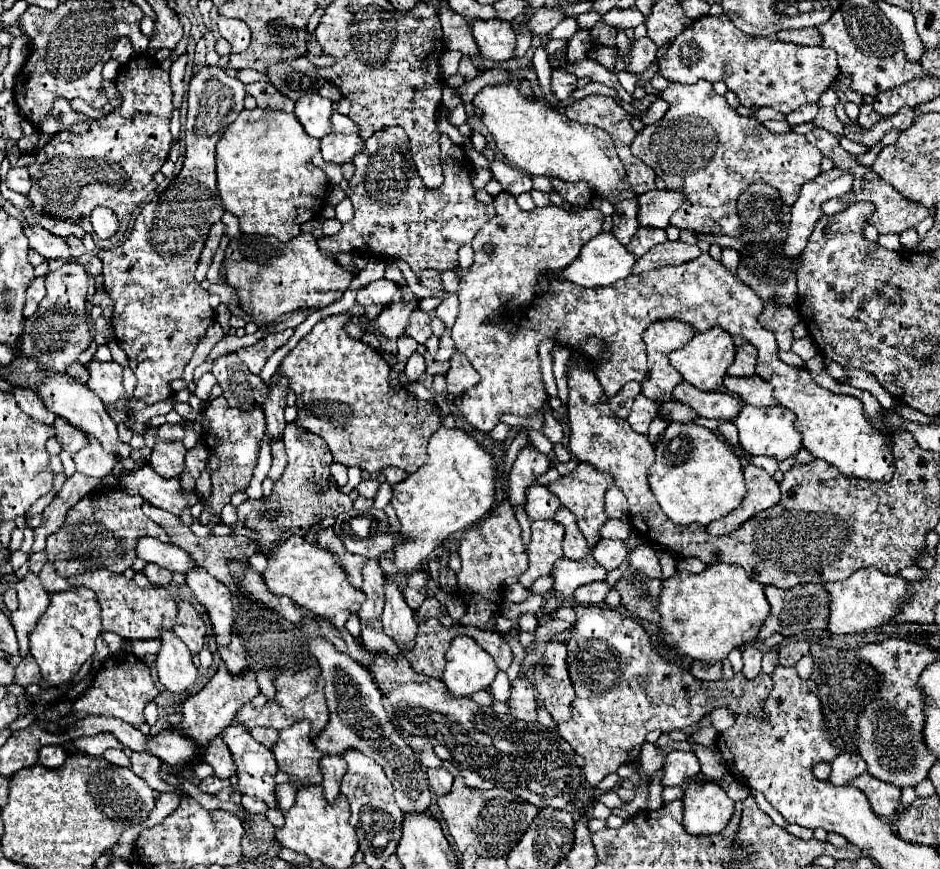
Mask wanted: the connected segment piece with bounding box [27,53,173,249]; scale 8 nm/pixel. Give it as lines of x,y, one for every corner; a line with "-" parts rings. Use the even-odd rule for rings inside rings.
151,53
133,55
131,61
119,69
115,85
123,95
123,103
117,109
113,109
109,115
101,119
85,119
89,125
87,133
77,135
71,131
59,131
43,149
37,151
35,163
29,165
31,189
29,189
27,199
31,201
31,207
37,213
51,215
57,219
71,219
73,223
81,225
93,237
99,249
111,249
125,237
125,231
133,223
137,211
141,209
141,205
147,203
149,195
157,189
157,183
153,177
161,169
161,165
167,161
167,153
171,147
169,121
171,121
171,111
173,111
173,105
171,105
173,93
169,87
169,73
159,67
157,59
-
99,205
113,209
117,217
121,219
117,235
105,241
99,239
95,231
89,227
89,215

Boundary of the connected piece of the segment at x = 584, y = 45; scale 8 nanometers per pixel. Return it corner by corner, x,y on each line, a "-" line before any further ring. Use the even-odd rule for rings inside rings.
577,27
575,35
569,39
569,47
567,47
567,57
569,57
569,61
579,61
581,57
587,57
585,53
587,53
591,47
593,47
593,41
591,41
589,29

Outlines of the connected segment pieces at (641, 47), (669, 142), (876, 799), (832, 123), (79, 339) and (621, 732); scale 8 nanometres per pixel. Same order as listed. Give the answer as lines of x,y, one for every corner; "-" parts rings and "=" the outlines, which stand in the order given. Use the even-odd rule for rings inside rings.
649,37
635,39
631,45
631,59
627,71
633,75
641,75
643,71
647,71
647,67
657,61
657,49
659,47
=
705,79
693,85
671,83
659,95
669,103
669,111
661,121
647,125
643,131
637,133
637,137
631,143
631,153
637,159
641,159
645,165
649,165
667,183
669,191
673,189
673,191
685,193
683,205
671,217
671,225
675,225
677,229
691,229
705,235
739,237
743,233
743,221
739,219
737,199
751,183
761,181
775,187
779,191
781,201
785,205
793,205
795,199
799,197
801,187
813,181
821,171
819,165
821,165
823,155
817,147
813,147
805,139
805,135
797,135
797,133
775,135
767,131
761,123
751,121
749,117
741,117
735,109
727,105
725,97
713,91
713,85
=
863,773
861,777
855,777
849,785
861,789
867,795
875,815
891,817
891,815
897,813
899,799
901,799
901,789
899,787
895,787
891,783
885,783
885,781
873,777
869,773
=
821,107
819,113
817,113
817,117
813,119
813,125
821,127
821,129
827,129
835,137
843,137
845,135
843,123
835,115
835,107
=
65,263
57,271
45,275
47,295
39,305
39,311
25,321
25,331
21,335
21,353
37,363
43,363
51,371
65,371
67,365
75,363
79,355
89,347
89,325
85,323
85,303
87,303
89,275
79,263
=
575,605
573,611
577,615
577,621
571,625
571,637
563,643
569,647
567,663
575,689
575,701
571,703
571,721
559,723
559,733
573,747
573,751
585,759
583,771
591,787
597,787
605,775
615,773
619,765
635,761
649,731
659,729
669,733
673,729
687,729
699,723
717,707
727,707
735,715
753,715
757,719
769,719
767,711
763,709
763,701
767,699
773,687
769,675
761,673
749,681
741,673
735,673
729,681
699,681
687,669
675,665
665,655
659,655
653,649
645,629
625,613
583,605

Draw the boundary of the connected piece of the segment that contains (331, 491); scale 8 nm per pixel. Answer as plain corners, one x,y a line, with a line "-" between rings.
291,423
285,427
283,443
287,449
289,463
283,475
275,481
271,497
245,501
243,505
237,507
237,517
243,523
243,527
257,533
255,541
259,543
259,553
263,555
271,551
271,547
283,537
283,533
305,537
317,525
317,519
337,517
339,513
353,509
353,501
349,499
349,495
341,493
337,483
335,485
329,483
331,477
329,467
333,459
327,443
321,437
311,435
301,427
297,427
295,423

